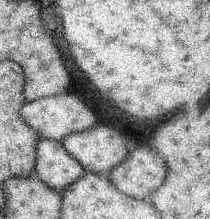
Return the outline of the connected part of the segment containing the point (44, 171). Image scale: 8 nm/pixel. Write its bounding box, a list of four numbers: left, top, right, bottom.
[34,140,84,194]

